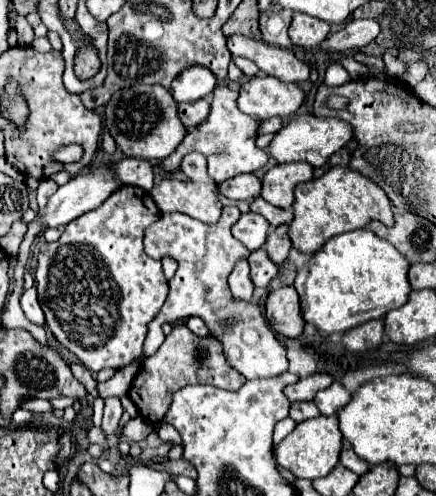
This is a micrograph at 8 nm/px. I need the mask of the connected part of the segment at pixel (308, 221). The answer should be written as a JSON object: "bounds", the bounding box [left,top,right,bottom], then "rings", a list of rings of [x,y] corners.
{"bounds":[290,167,394,255],"rings":[[[330,167],[322,177],[298,183],[294,189],[294,221],[290,225],[290,239],[294,249],[300,253],[312,255],[316,249],[320,249],[330,237],[362,229],[372,219],[382,221],[386,227],[392,227],[394,215],[392,215],[392,203],[374,181],[370,181],[360,171],[354,171],[350,167]]]}

